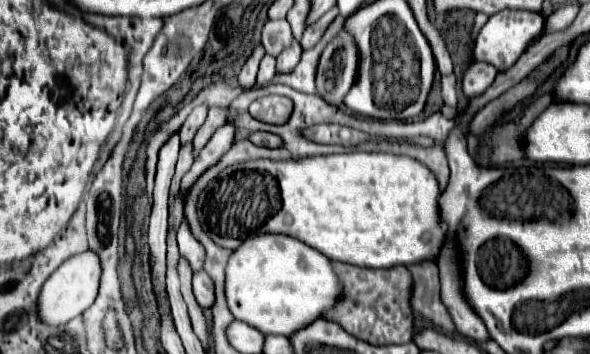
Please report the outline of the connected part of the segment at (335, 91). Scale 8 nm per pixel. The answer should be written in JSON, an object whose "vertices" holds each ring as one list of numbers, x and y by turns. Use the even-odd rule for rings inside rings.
{"vertices":[[342,29,340,35,326,45,320,57,316,85,322,97,338,107,342,103,342,97,348,93,356,79,356,69,358,69,356,45,352,37]]}

